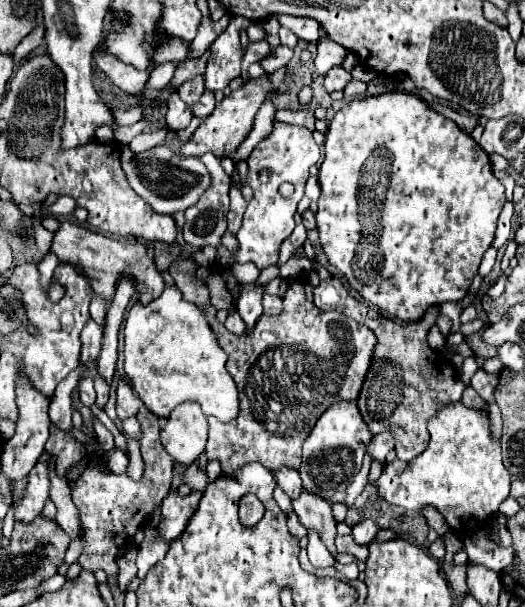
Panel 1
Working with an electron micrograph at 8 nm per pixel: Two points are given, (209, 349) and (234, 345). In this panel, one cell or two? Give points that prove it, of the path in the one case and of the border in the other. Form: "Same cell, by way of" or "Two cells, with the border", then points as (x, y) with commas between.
Two cells, with the border (195, 304), (204, 312), (213, 334), (217, 337), (217, 342), (227, 353), (226, 367), (239, 391), (239, 400)

